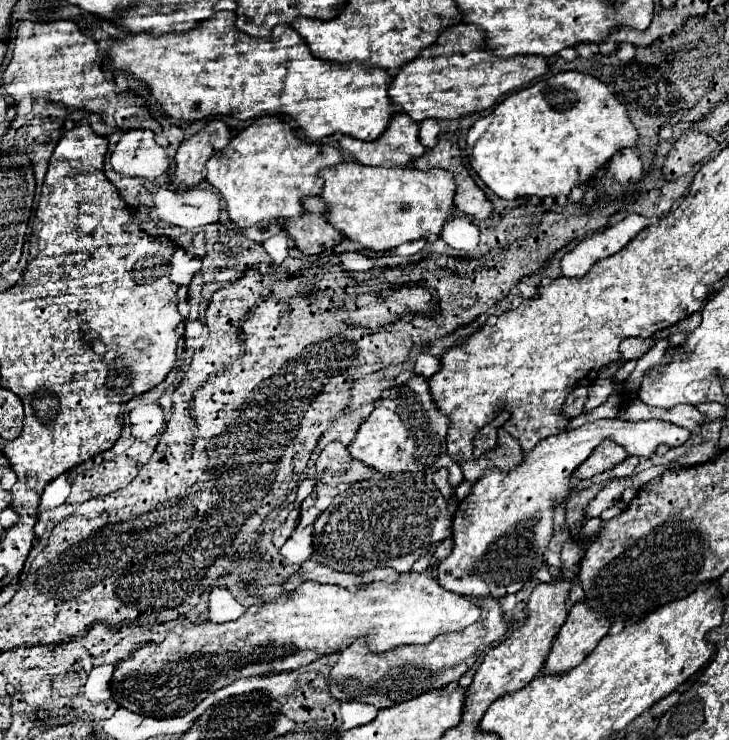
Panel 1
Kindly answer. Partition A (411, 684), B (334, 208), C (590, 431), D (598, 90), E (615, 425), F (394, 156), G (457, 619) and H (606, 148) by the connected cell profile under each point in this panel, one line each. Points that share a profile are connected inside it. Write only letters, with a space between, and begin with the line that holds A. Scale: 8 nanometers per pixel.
A
B
C E
D H
F
G

